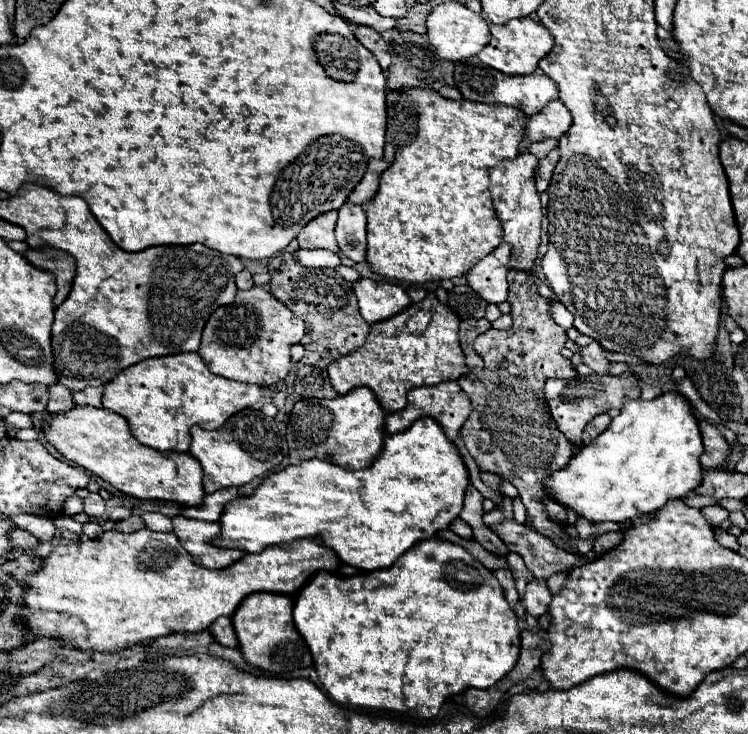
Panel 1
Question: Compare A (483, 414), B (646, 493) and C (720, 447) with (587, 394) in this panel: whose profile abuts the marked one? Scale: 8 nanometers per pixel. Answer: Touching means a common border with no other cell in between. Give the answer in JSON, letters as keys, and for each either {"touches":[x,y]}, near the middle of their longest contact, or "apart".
{"A":{"touches":[556,422]},"B":{"touches":[630,397]},"C":"apart"}

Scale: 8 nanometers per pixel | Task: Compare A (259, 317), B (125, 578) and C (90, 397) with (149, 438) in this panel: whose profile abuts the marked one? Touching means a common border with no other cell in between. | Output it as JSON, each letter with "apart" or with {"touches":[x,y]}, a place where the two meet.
{"A":{"touches":[226,376]},"B":"apart","C":{"touches":[102,397]}}

